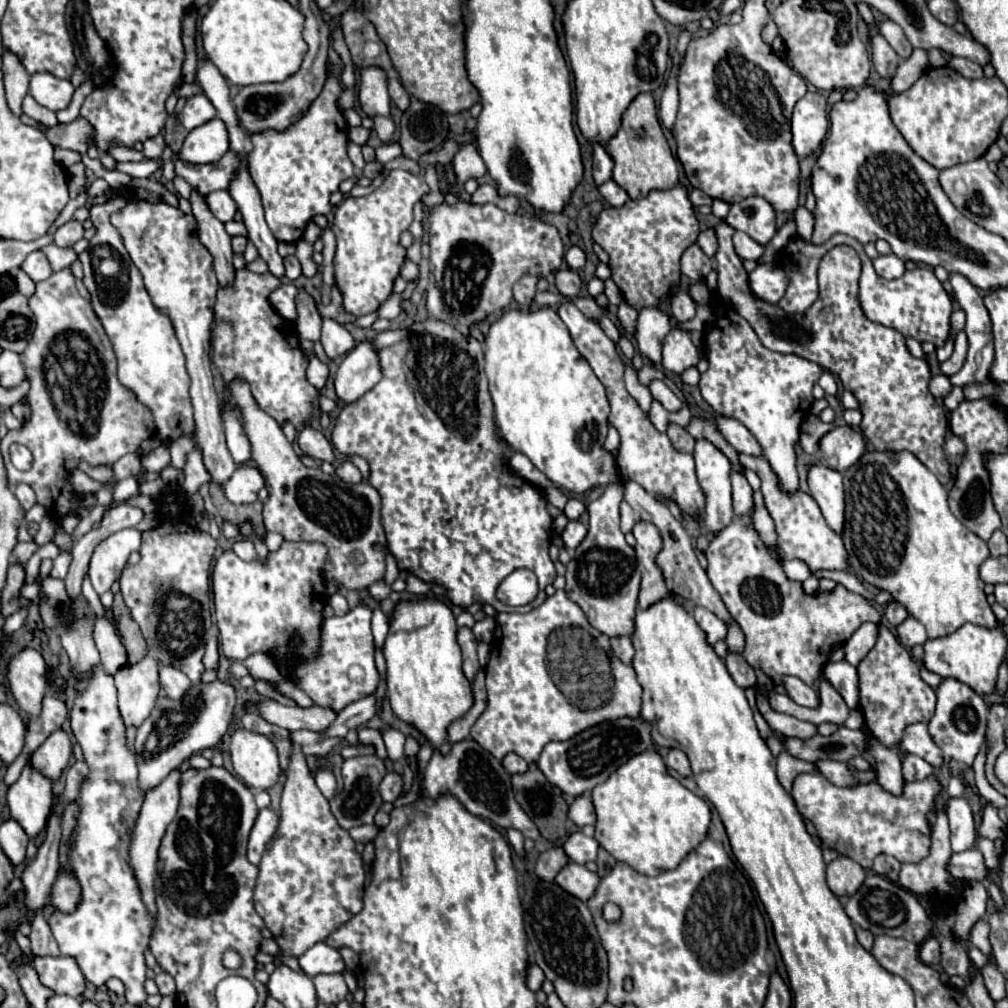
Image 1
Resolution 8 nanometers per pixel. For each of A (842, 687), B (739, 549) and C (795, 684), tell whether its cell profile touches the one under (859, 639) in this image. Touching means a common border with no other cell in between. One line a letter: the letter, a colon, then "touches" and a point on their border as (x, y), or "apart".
A: touches (850, 662)
B: touches (857, 628)
C: apart

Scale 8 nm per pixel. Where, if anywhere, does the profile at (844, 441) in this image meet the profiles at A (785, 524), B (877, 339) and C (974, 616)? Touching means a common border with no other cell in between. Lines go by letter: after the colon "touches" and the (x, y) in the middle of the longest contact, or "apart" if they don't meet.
A: apart
B: touches (862, 433)
C: touches (855, 463)

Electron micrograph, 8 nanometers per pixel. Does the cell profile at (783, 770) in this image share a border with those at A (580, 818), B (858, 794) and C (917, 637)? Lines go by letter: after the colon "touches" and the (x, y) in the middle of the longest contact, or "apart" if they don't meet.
A: apart
B: touches (798, 774)
C: apart

